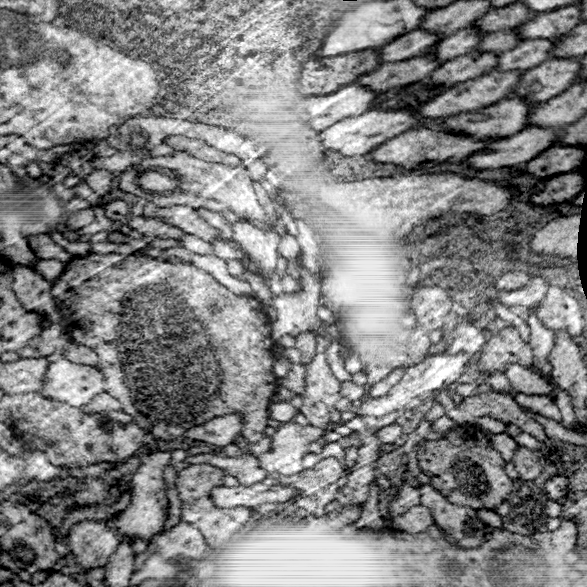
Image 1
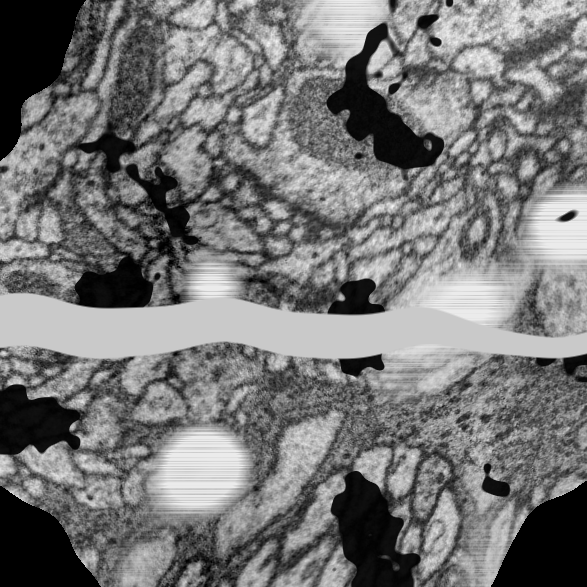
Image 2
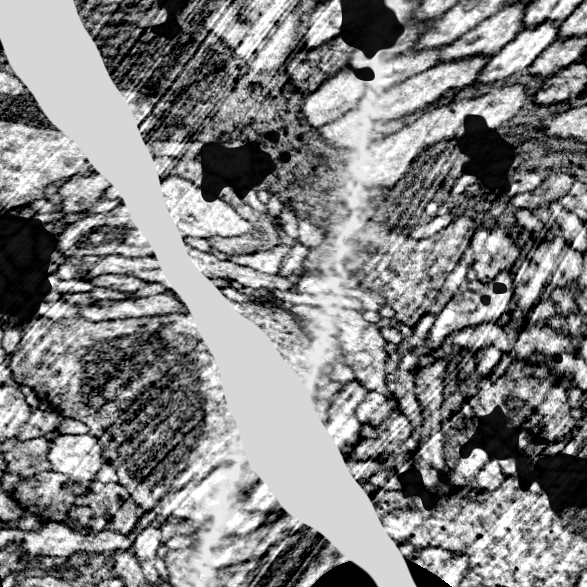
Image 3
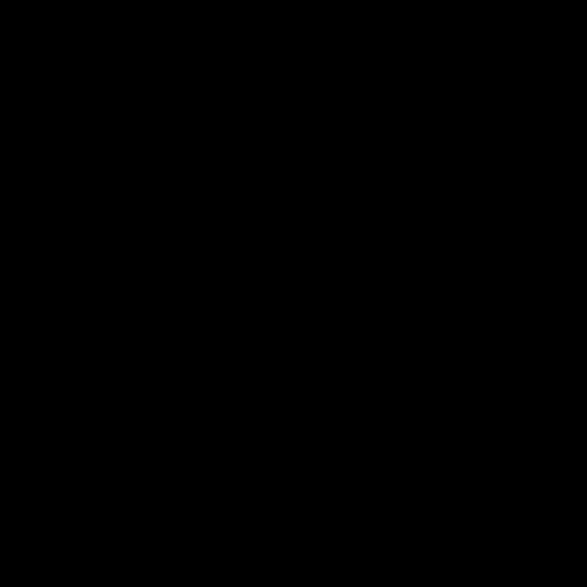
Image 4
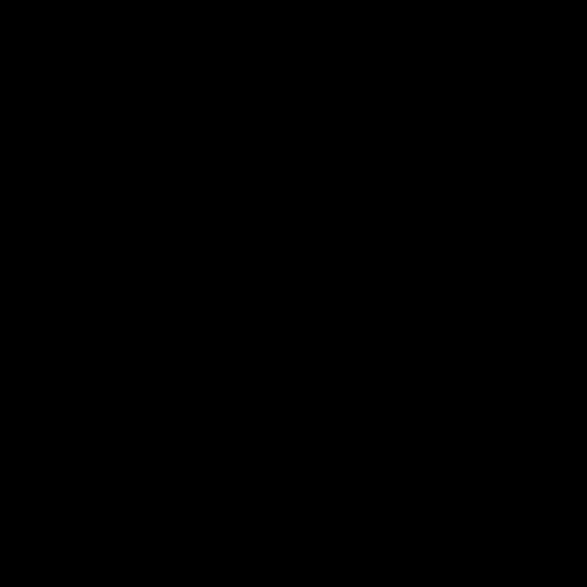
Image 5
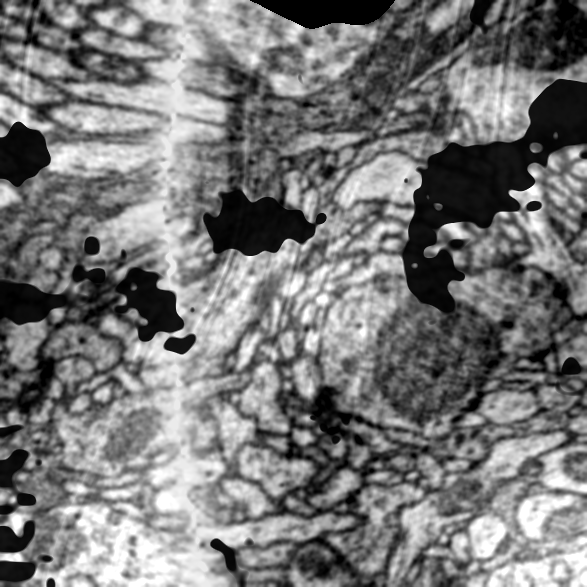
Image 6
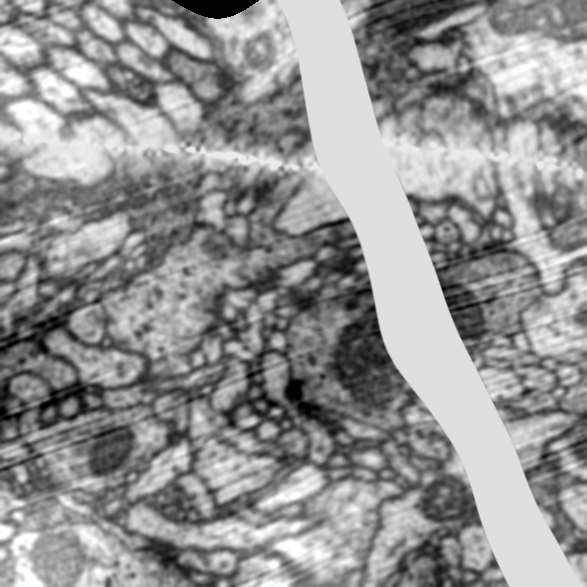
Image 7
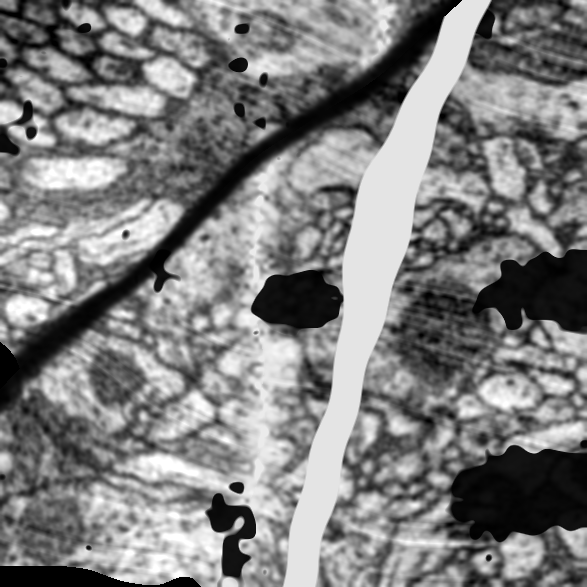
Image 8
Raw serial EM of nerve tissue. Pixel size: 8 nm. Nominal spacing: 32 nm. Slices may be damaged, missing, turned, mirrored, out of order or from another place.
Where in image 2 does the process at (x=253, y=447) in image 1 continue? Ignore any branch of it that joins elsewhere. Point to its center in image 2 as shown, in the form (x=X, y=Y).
(x=212, y=143)

